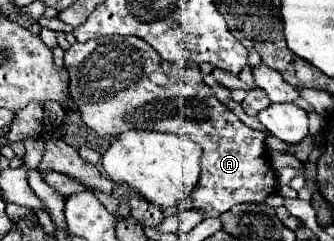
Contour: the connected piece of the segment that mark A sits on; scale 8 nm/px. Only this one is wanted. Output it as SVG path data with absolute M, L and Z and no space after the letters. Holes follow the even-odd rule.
M97 37L85 43L73 43L65 51L65 65L71 75L71 99L79 107L79 113L89 129L97 135L121 135L129 129L147 129L147 131L163 131L185 135L191 141L197 141L203 149L201 155L201 179L199 187L193 195L193 207L201 209L205 217L219 217L223 211L229 211L237 203L259 203L267 195L277 191L277 177L271 167L263 163L267 155L265 135L257 129L241 123L203 83L203 75L199 67L191 67L185 63L167 63L159 57L159 53L139 37ZM153 71L163 71L167 75L165 85L155 85L149 75Z

